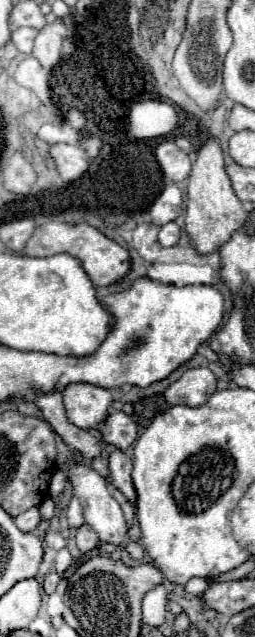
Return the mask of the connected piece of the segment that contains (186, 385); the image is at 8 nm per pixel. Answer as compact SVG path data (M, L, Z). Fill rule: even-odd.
M193 367L187 369L175 383L171 383L163 395L169 405L199 407L205 405L213 395L215 383L217 377L207 367Z

